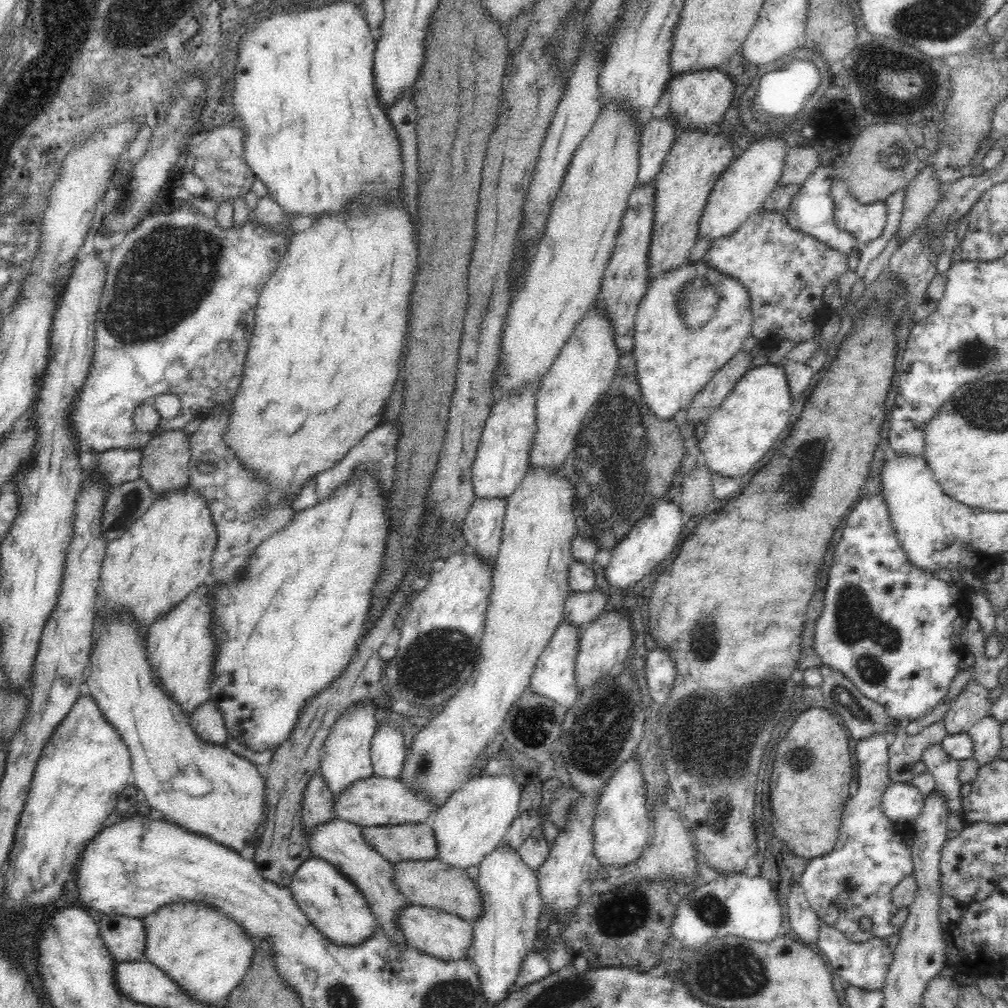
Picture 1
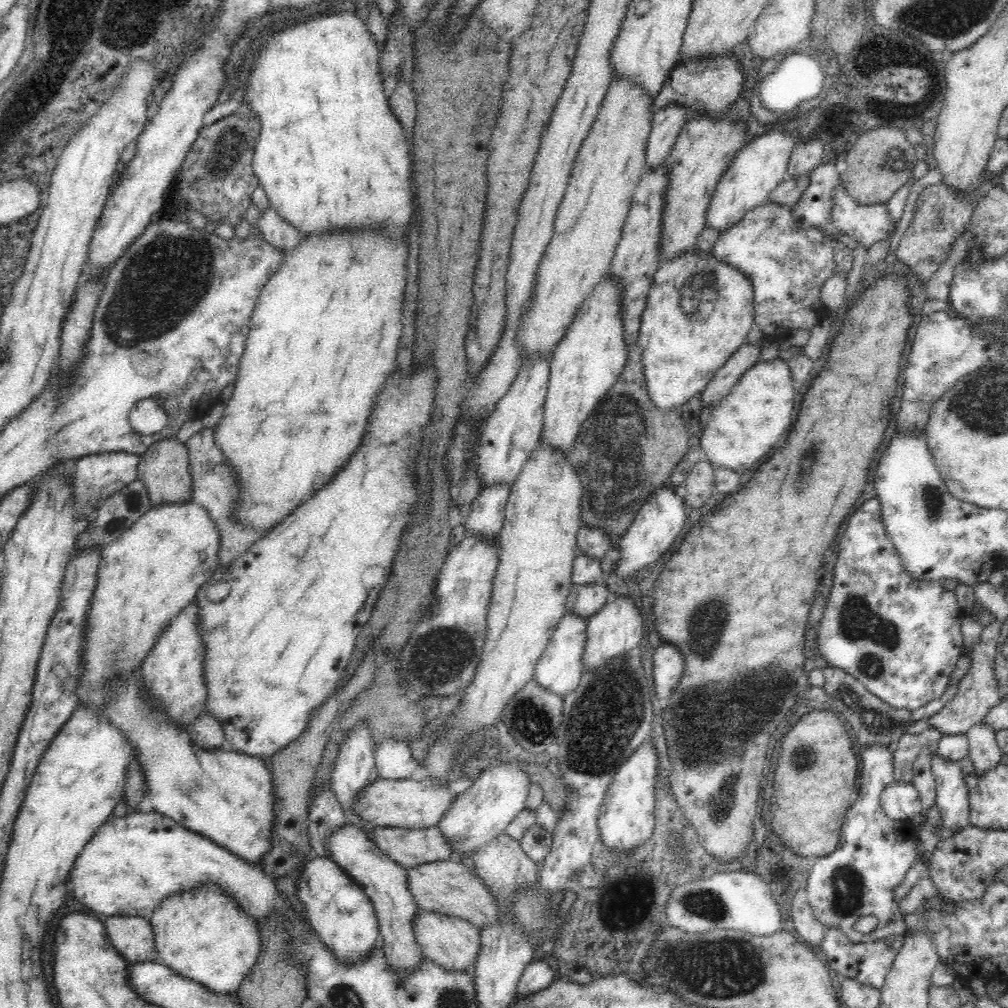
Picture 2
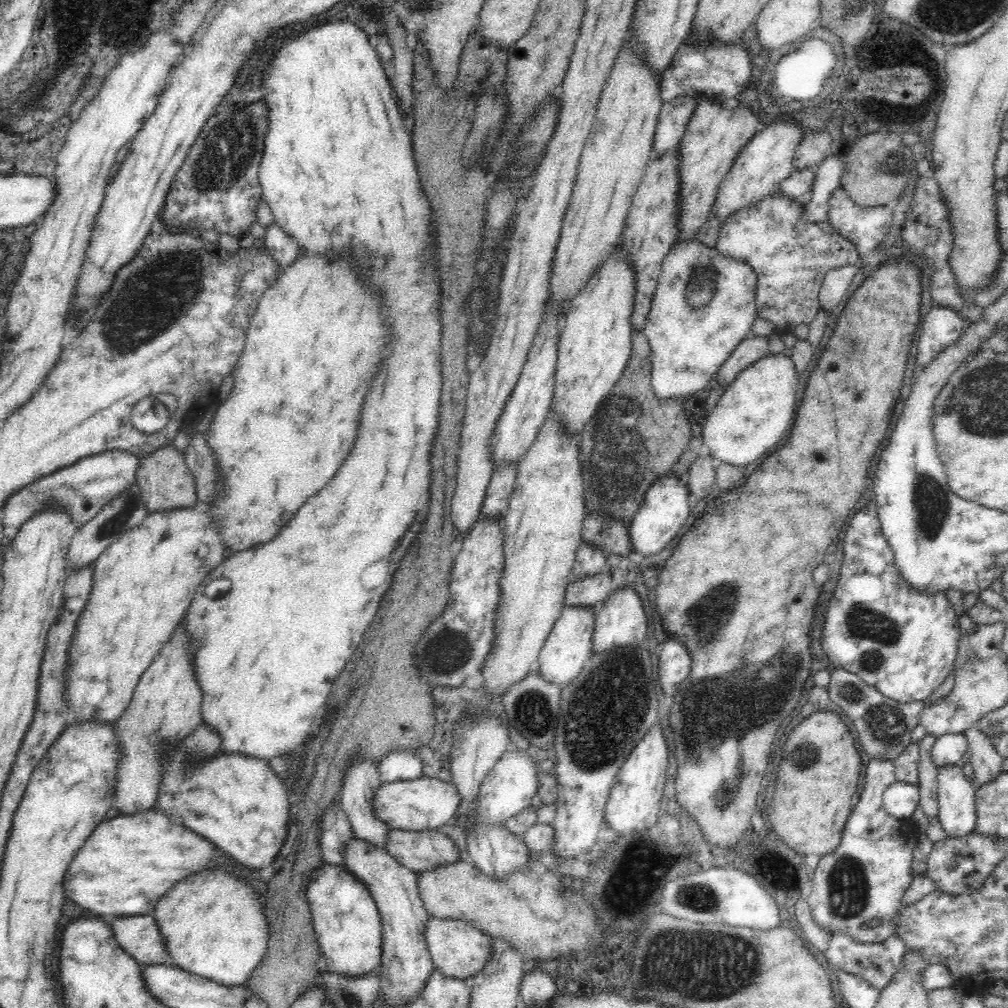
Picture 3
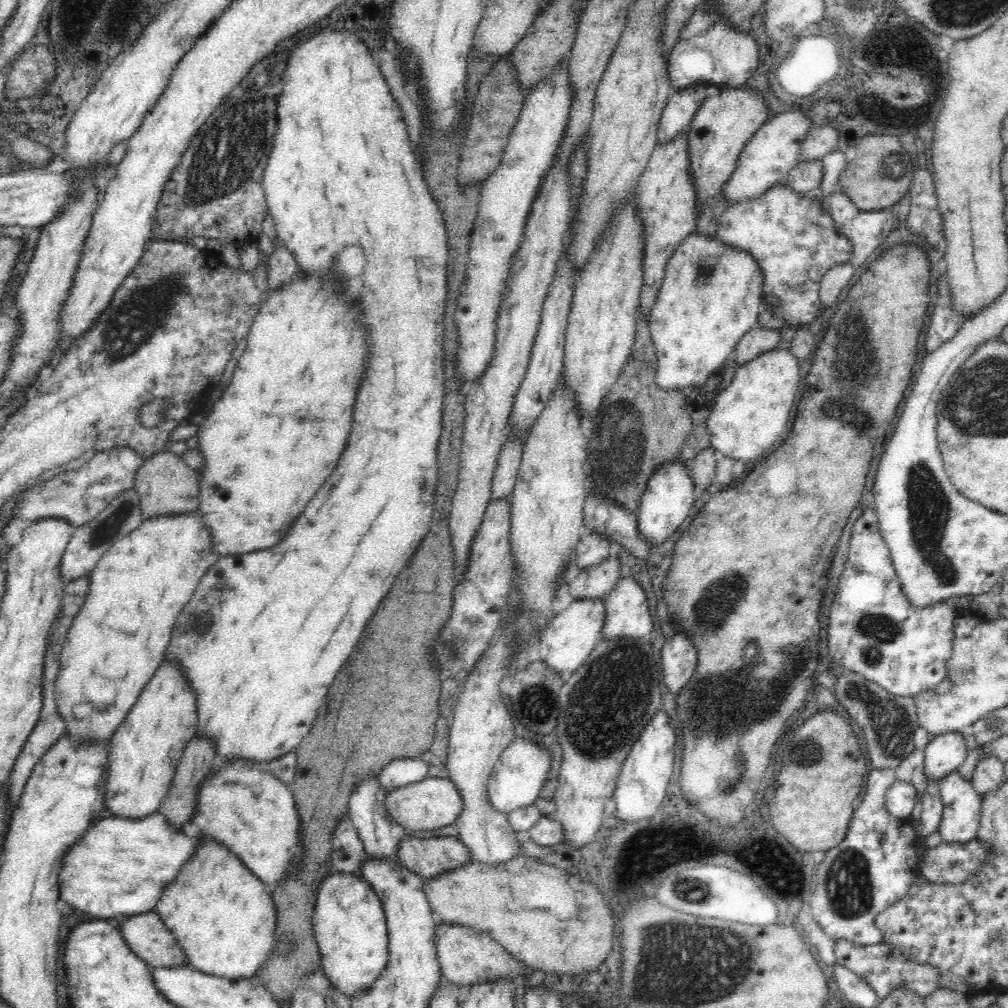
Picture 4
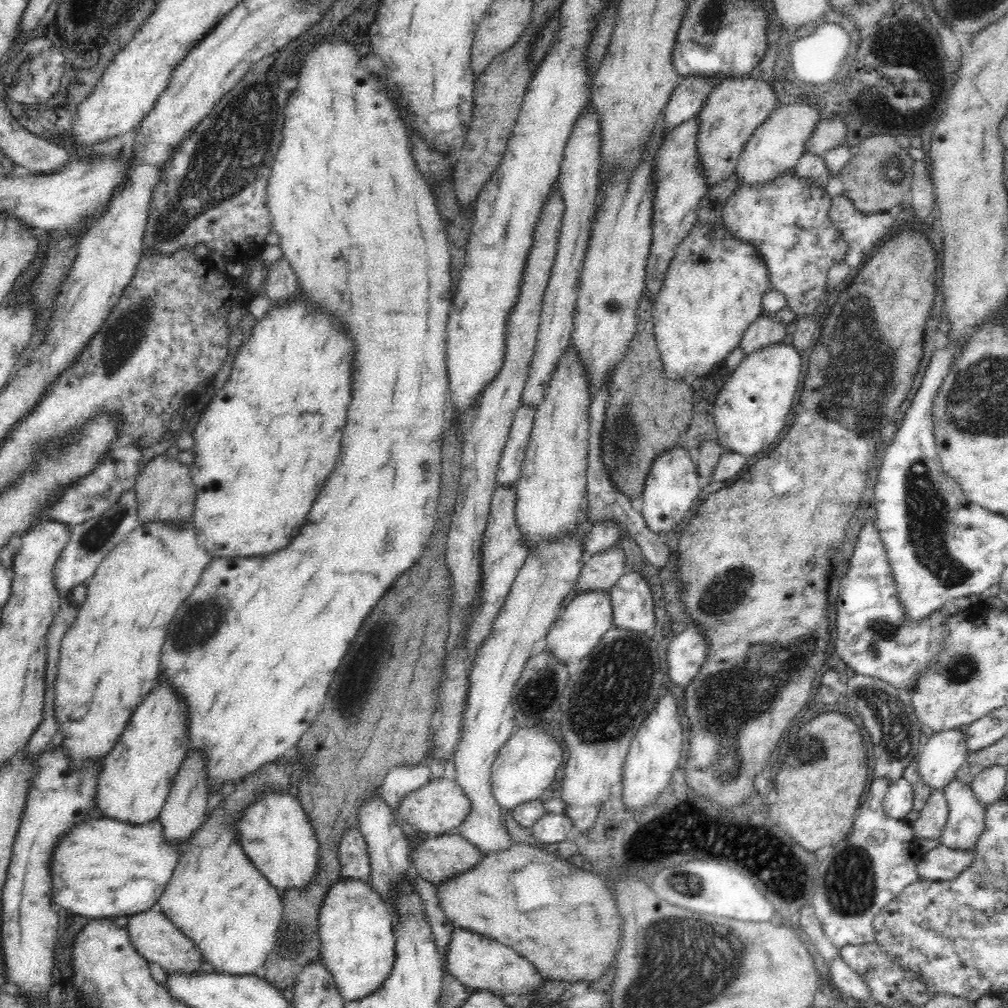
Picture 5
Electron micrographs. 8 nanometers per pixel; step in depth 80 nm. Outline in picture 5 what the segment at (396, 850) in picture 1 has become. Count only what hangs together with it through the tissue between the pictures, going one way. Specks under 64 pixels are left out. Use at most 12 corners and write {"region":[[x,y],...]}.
{"region":[[456,833],[410,848],[412,872],[431,883],[476,866],[480,849]]}

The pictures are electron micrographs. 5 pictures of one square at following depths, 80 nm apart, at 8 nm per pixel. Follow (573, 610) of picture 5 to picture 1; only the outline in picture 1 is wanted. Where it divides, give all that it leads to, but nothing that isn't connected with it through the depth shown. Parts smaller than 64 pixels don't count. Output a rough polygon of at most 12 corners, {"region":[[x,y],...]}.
{"region":[[558,625],[530,691],[568,709],[577,699],[580,628]]}

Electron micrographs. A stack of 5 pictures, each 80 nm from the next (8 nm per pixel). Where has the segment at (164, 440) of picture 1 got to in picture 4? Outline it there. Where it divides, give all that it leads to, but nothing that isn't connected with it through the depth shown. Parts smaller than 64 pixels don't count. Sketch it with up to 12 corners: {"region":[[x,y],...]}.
{"region":[[170,449],[137,471],[144,521],[200,503],[199,474]]}

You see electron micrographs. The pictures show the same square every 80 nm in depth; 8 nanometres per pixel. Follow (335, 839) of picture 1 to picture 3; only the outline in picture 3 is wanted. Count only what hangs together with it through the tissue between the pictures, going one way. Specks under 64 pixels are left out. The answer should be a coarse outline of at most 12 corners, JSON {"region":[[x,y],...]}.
{"region":[[350,838],[344,868],[382,921],[382,999],[402,1007],[436,969],[416,873]]}

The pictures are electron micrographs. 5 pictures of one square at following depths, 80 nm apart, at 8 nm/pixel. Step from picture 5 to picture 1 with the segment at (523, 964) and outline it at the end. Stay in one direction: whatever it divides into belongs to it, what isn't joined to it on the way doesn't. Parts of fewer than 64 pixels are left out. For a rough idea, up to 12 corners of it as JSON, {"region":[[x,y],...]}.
{"region":[[432,906],[396,910],[410,947],[440,959],[470,957],[473,922]]}

